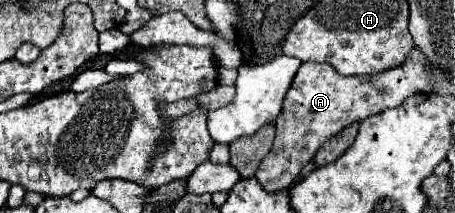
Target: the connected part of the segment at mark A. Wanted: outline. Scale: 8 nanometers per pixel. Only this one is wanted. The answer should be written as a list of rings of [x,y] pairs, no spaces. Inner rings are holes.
[[[413,47],[409,59],[395,69],[373,75],[339,75],[327,63],[303,63],[285,95],[283,111],[275,123],[277,133],[271,151],[261,161],[255,179],[267,193],[289,189],[299,177],[301,169],[313,159],[317,149],[333,135],[355,121],[363,121],[389,107],[399,107],[407,97],[417,93],[431,93],[429,71],[425,71],[423,53]]]

